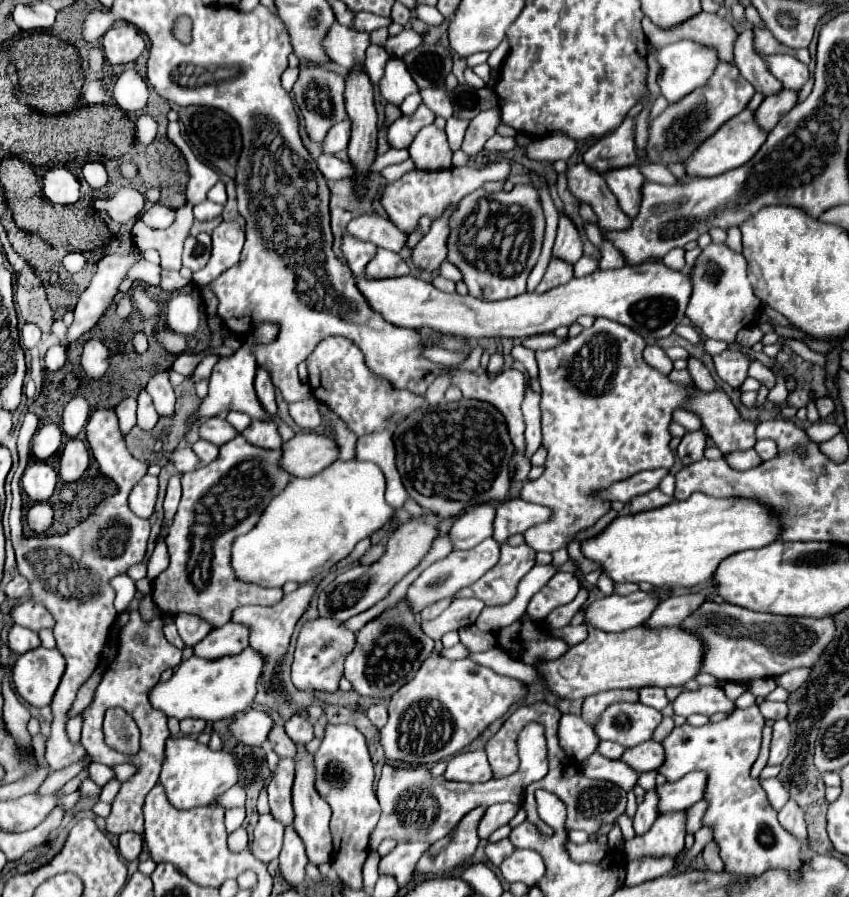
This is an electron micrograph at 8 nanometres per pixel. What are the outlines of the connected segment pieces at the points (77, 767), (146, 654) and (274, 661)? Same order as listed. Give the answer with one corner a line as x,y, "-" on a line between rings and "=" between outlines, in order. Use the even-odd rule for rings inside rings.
78,762
78,764
70,764
68,768
64,768
62,772
50,772
48,778
40,784
40,788
36,790
38,796
44,794
54,794
56,790
60,790
70,778
74,778
78,772
82,772
86,768
86,762
=
130,612
130,622
120,632
118,654
104,671
102,682
100,682
100,686
96,690
96,696
94,696
92,704
84,710
82,744
88,750
93,762
95,761
94,758
96,758
97,762
109,767
122,763
136,764
138,766
138,772
128,782
122,784
116,800
112,802
112,812
106,818
106,830
110,834
120,836
122,832
136,832
136,834
144,832
144,816
142,816
144,798
154,788
154,784
158,782
158,772
162,768
162,760
166,760
166,756
164,756
166,740
170,738
170,732
168,732
168,726
166,726
166,716
162,716
162,712
156,712
150,706
148,692
160,680
160,674
166,668
178,666
180,660
182,660
182,652
176,646
172,646
168,640
164,640
164,636
162,636
162,620
144,622
138,612
-
114,706
124,708
136,720
136,724
138,724
138,728
142,732
142,740
140,740
142,748
140,748
138,756
118,754
118,752
110,750
104,744
102,718
104,718
106,708
114,708
=
312,580
312,582
302,584
298,590
290,592
290,594
284,594
284,598
278,604
272,604
272,606
242,606
242,608
236,608
232,612
234,622
242,622
252,630
250,648
264,656
264,668
262,670
264,670
264,686
266,686
268,692
272,692
280,686
276,682
278,672
280,672
280,662
284,660
284,656
288,652
288,644
290,644
290,636
294,632
294,626
296,626
298,618
304,614
304,610
308,608
310,598
312,598
318,582
320,580

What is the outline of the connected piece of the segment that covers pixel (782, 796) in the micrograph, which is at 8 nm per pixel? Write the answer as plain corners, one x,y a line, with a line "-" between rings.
770,778
760,779
760,783
768,800
770,800
770,806
780,812
782,806
786,804
786,800
788,800
788,794
786,794
786,788
782,786
782,782
778,778

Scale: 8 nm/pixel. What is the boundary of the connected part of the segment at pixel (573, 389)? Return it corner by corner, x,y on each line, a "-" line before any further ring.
596,318
590,328
584,328
578,336
566,338
566,342
536,352
538,368
540,368
540,384
542,384
542,446
548,450
544,474
534,482
524,482
520,490
520,498
526,502
534,502
552,510
548,522
536,524
524,532
526,544
534,550
556,552
566,548
568,542
582,530
590,528
598,518
602,518
610,510
608,500
598,500
594,492
608,488
618,480
626,480
642,470
654,468
672,468
674,454
668,448
670,444
670,422
672,412
676,408
694,412
700,416
704,430
714,440
714,444
726,452
750,450
756,444
754,438
754,422
744,420
724,390
716,388
712,392
702,392
698,386
674,384
668,376
648,366
642,358
646,342
644,338
628,326
622,326
612,320

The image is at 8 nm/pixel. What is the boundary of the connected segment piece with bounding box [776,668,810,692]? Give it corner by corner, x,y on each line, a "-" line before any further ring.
798,668
798,670
790,670
790,672
786,672
786,674
782,674
776,682
780,684
780,686
784,686
788,692
792,692
792,690
796,690
796,688
800,688
804,682
806,682
806,678
808,678
808,668

